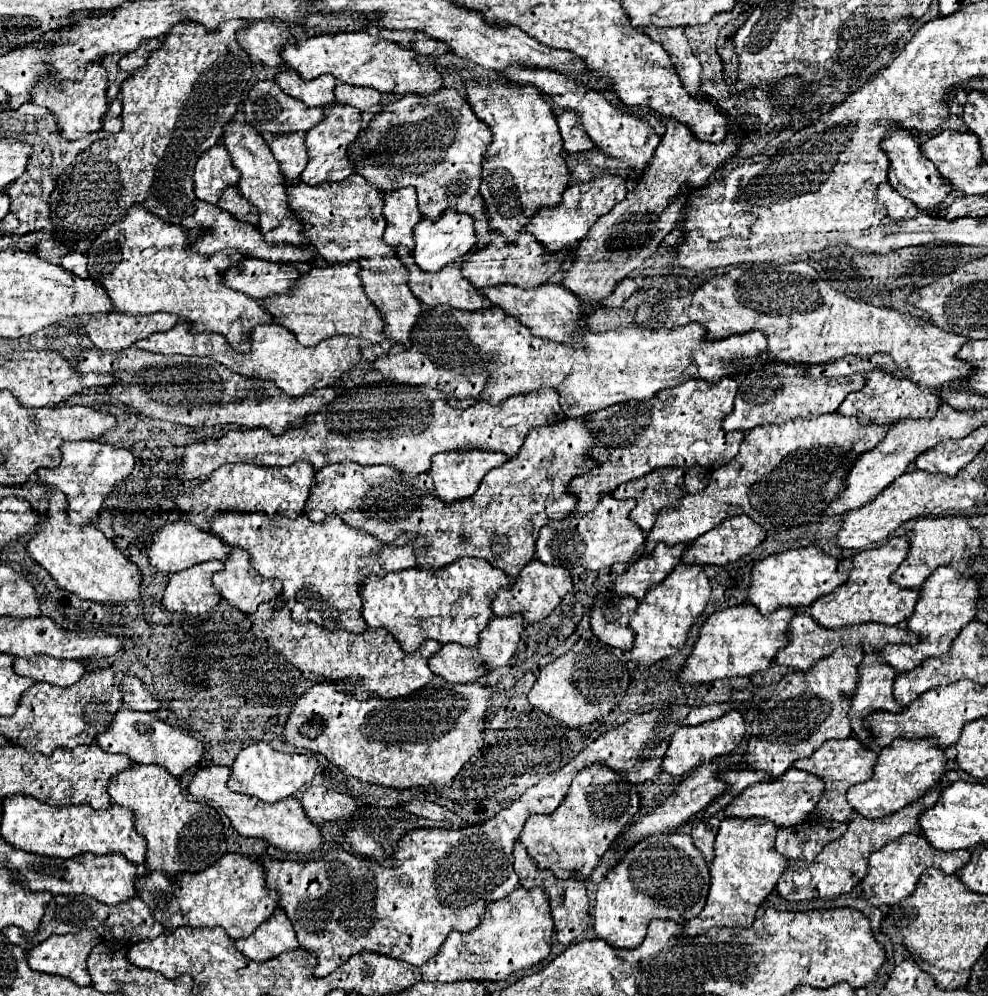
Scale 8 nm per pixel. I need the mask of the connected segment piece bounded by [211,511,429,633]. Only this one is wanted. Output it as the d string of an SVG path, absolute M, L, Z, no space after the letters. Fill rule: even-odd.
M221 513L211 531L225 543L245 549L251 557L255 571L269 579L281 579L291 619L297 623L317 623L323 629L345 629L351 633L363 633L367 629L361 617L359 587L369 575L387 575L391 571L417 567L417 555L425 553L429 545L425 537L401 535L393 545L375 541L363 529L345 525L337 515L325 523L311 523L305 515L297 519L267 517L263 513Z

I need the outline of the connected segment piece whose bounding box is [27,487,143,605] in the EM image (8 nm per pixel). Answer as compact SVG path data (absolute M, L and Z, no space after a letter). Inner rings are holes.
M53 487L49 495L49 511L47 521L43 523L43 531L35 535L35 539L29 541L27 551L29 555L45 567L55 583L75 593L81 599L89 599L95 603L127 603L141 597L141 573L135 563L131 563L115 545L109 541L99 529L93 525L87 527L75 527L67 519L67 501L65 495Z

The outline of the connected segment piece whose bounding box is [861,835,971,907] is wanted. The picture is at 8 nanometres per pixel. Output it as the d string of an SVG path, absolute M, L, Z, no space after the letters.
M903 835L891 843L887 843L883 849L875 851L869 857L869 875L861 881L863 893L871 905L893 905L901 899L909 897L915 891L915 885L925 869L937 867L947 875L957 873L967 861L971 859L969 851L939 851L925 841L923 835Z

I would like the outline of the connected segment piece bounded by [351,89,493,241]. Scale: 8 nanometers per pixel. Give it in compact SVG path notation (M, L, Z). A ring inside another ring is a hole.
M441 89L429 97L401 97L377 113L359 139L351 145L355 171L379 191L391 191L413 185L419 197L419 211L427 219L437 219L445 209L457 209L475 220L478 240L493 233L479 193L483 153L491 143L489 127L479 121L455 89ZM363 163L363 165L361 165Z

